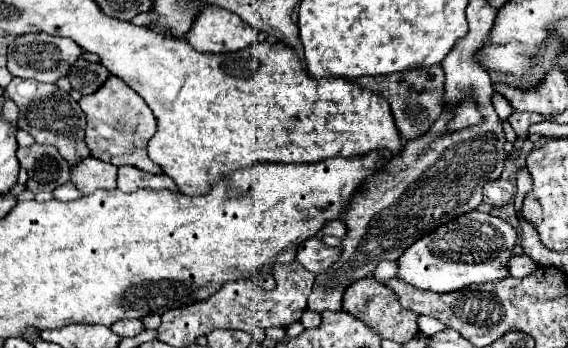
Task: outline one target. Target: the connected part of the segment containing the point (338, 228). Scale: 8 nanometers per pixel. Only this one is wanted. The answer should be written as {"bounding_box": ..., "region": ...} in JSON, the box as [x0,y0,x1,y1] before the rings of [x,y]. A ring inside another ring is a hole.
{"bounding_box":[316,220,344,239],"region":[[[334,220],[334,222],[328,222],[328,224],[324,226],[324,230],[318,232],[316,238],[322,239],[326,235],[338,236],[338,238],[344,238],[344,222],[340,222],[340,220]]]}

